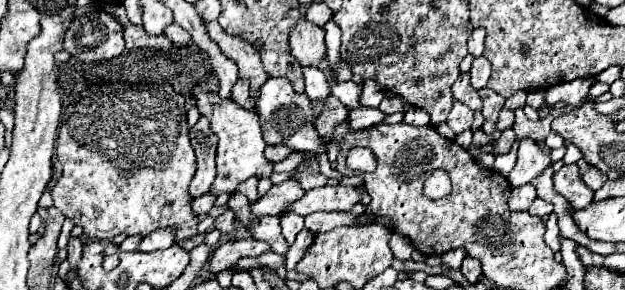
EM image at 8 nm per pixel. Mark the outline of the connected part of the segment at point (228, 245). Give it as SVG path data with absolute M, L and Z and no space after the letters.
M246 238L246 240L228 240L224 244L220 244L218 248L212 250L212 256L210 256L210 264L208 264L208 270L212 274L218 274L222 272L224 268L236 264L240 258L244 256L260 256L264 252L268 252L270 246L266 242L258 242L254 238Z

